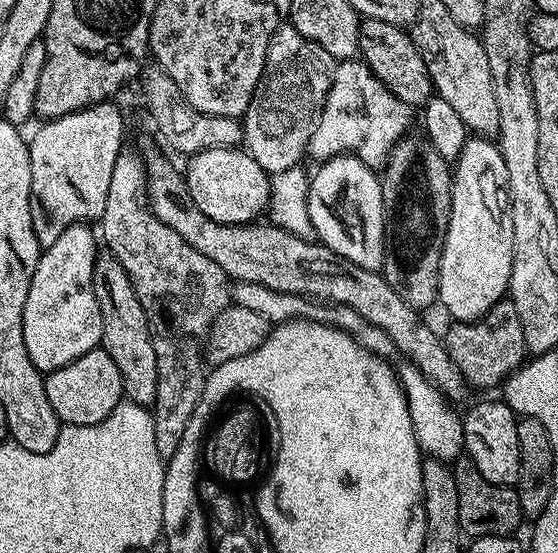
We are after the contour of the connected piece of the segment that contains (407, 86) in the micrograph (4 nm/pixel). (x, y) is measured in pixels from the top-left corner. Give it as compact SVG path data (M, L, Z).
M364 18L357 35L357 51L365 66L388 87L391 95L395 95L403 103L410 107L421 107L434 96L423 55L419 55L415 43L411 43L411 39L399 27L383 19Z

